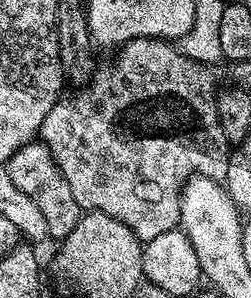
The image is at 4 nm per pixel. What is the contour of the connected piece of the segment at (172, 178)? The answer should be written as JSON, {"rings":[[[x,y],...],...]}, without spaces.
{"rings":[[[133,38],[130,42],[121,43],[122,55],[111,64],[110,70],[99,69],[89,85],[75,89],[71,98],[59,97],[58,103],[44,116],[44,124],[40,131],[40,141],[51,150],[56,164],[62,169],[63,176],[72,188],[72,196],[76,196],[76,204],[82,206],[83,211],[99,210],[128,224],[132,232],[143,244],[156,240],[163,232],[179,229],[182,217],[180,204],[182,203],[182,187],[187,180],[196,174],[203,174],[209,178],[225,179],[230,163],[232,144],[224,136],[224,128],[220,124],[218,115],[218,94],[214,90],[214,74],[209,70],[206,62],[197,62],[182,53],[177,45],[161,38]]]}

